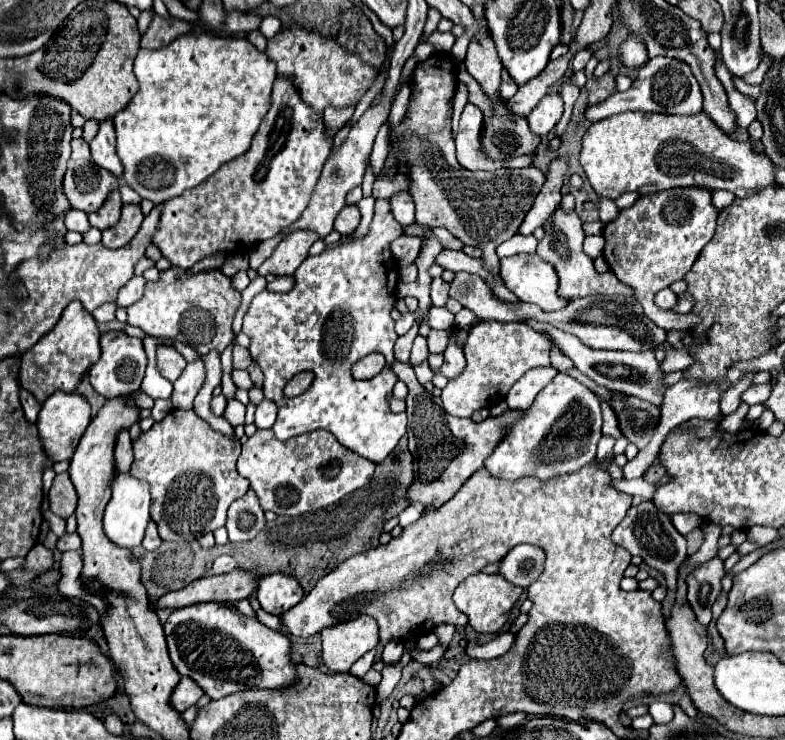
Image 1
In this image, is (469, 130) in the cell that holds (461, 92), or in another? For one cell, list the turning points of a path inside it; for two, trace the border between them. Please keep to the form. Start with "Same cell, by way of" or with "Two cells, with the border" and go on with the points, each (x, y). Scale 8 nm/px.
Two cells, with the border (455, 140), (457, 138), (457, 133), (459, 132), (459, 121), (461, 120), (463, 109), (465, 109), (465, 105), (467, 105), (467, 103), (469, 102)

